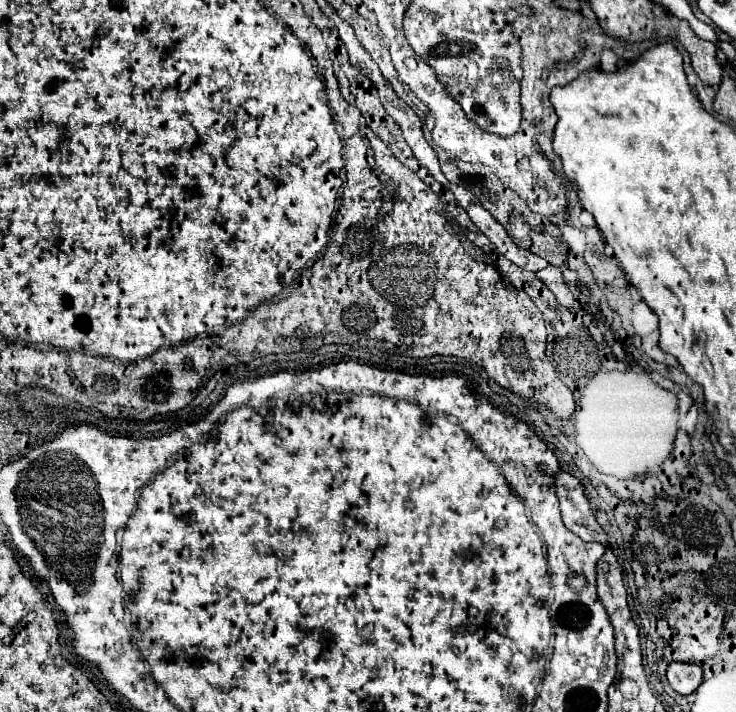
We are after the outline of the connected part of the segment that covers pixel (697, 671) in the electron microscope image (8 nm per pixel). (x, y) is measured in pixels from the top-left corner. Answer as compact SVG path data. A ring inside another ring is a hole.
M674 661L668 665L668 683L680 695L690 695L702 683L702 669L692 663Z

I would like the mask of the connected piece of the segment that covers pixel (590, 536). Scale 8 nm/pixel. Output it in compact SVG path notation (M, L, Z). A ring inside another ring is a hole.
M558 471L552 479L554 479L556 495L560 499L560 511L562 511L564 525L572 533L582 535L584 541L608 543L606 533L602 531L602 527L596 523L592 515L592 509L588 505L588 499L584 497L580 481L574 475L564 473L564 471Z

